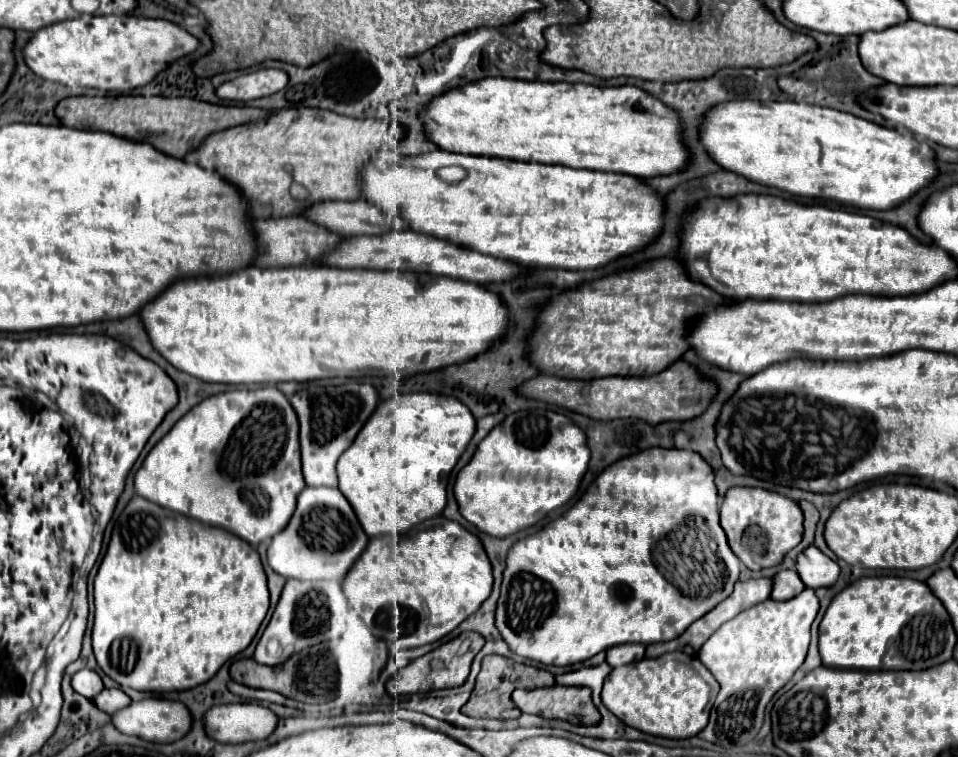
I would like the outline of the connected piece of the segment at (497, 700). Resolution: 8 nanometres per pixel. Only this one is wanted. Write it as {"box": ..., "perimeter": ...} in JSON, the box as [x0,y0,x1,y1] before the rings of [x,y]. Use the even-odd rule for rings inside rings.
{"box":[460,655,556,719],"perimeter":[[[486,655],[482,659],[482,669],[476,677],[476,687],[468,699],[468,703],[460,709],[468,717],[492,717],[492,719],[516,719],[520,717],[520,709],[512,703],[510,695],[514,689],[536,689],[554,685],[556,679],[552,673],[544,669],[536,669],[524,663],[514,663],[502,655]]]}

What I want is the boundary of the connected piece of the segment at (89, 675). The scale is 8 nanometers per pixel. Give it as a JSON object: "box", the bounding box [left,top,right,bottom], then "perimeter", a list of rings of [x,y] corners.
{"box":[72,669,104,699],"perimeter":[[[82,669],[82,671],[74,673],[72,687],[76,693],[84,695],[86,699],[94,699],[94,695],[98,695],[104,689],[100,675],[96,671],[90,671],[90,669]]]}

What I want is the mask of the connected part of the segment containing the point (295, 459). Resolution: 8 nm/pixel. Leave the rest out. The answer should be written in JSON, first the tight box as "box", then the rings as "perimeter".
{"box":[134,387,306,547],"perimeter":[[[276,387],[258,391],[226,391],[212,395],[188,411],[148,453],[134,479],[136,495],[194,517],[202,523],[222,527],[240,535],[252,547],[280,533],[296,509],[296,499],[306,487],[300,467],[298,419],[290,401]]]}

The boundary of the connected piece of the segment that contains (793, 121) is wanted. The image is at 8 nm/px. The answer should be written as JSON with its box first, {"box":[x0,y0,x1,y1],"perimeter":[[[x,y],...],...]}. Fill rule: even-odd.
{"box":[700,101,938,209],"perimeter":[[[732,101],[716,105],[702,123],[700,139],[718,165],[754,183],[778,187],[792,195],[832,199],[856,209],[894,209],[938,177],[934,151],[926,143],[916,141],[910,133],[882,127],[852,113],[796,101]]]}

